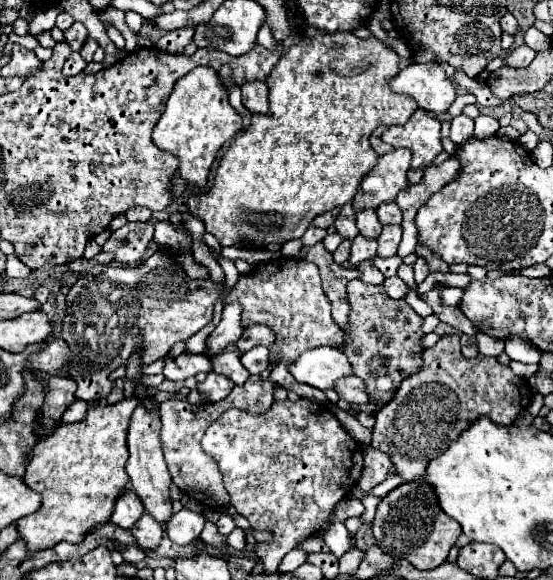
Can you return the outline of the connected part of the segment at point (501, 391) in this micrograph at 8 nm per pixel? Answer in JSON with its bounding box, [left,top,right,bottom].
[372,335,530,481]

